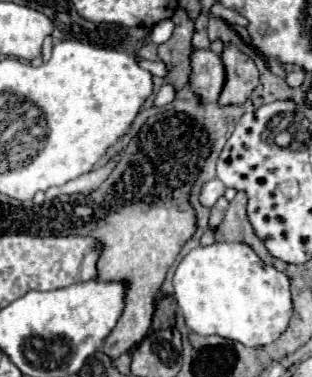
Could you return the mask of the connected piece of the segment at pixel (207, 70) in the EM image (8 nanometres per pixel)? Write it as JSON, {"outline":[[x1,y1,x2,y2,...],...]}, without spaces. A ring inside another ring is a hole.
{"outline":[[192,48,190,54,192,72,188,76,190,90,200,98,200,104,216,102,220,86,224,86,224,64,212,50]]}

